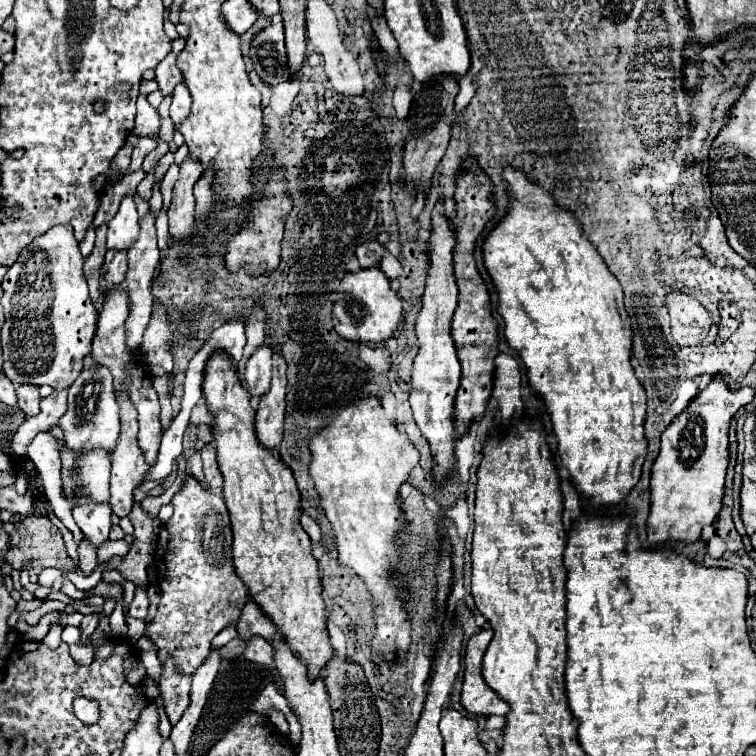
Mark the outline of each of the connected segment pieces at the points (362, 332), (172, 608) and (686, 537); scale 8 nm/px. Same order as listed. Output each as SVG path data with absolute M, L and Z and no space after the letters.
M379 267L361 269L357 273L347 273L339 287L339 297L333 307L335 331L351 343L385 343L403 325L401 299L391 289L389 279L385 279Z
M185 475L183 487L173 497L175 513L173 517L161 527L159 533L159 551L157 551L157 577L161 587L161 603L157 615L149 623L145 635L155 643L159 651L159 659L163 661L167 655L175 657L177 669L183 673L193 673L205 655L209 655L209 647L213 637L239 619L241 607L247 603L247 587L241 577L235 573L231 561L231 523L229 511L221 495L205 489L193 475Z
M711 381L685 409L681 415L673 419L673 423L661 435L661 451L651 469L651 511L647 519L647 543L659 545L667 541L683 541L695 543L701 539L701 531L705 525L711 525L717 513L721 511L723 499L723 483L725 471L729 463L729 421L731 417L747 403L753 401L753 389L741 387L731 391L725 381Z

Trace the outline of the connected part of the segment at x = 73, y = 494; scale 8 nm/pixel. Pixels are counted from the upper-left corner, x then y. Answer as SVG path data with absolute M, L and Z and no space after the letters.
M63 449L63 489L65 495L71 499L93 499L93 501L107 501L109 499L109 473L111 473L111 459L105 451L93 451L81 463L73 451Z

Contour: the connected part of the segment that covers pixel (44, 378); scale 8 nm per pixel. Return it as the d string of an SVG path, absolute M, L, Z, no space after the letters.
M55 225L47 233L35 237L27 245L17 261L9 267L3 279L3 299L5 325L1 331L3 345L3 373L13 383L31 383L31 385L51 385L53 389L71 387L79 377L83 367L83 357L89 353L89 343L97 327L97 309L93 307L87 291L87 281L83 277L83 255L77 247L71 225Z

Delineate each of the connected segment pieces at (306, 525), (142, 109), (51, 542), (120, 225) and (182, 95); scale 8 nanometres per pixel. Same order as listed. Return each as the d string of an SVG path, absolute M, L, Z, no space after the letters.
M303 513L301 515L301 525L307 531L307 535L311 537L311 541L319 541L321 539L321 527L319 527L319 523L313 517L309 517L307 513Z
M139 95L137 99L137 115L135 115L135 127L133 135L157 135L161 129L161 115L159 111L147 101L145 95Z
M29 515L25 519L21 519L19 523L5 523L5 531L11 535L11 543L15 545L13 551L9 551L5 555L5 560L13 569L21 571L29 569L30 581L37 583L41 569L45 567L57 567L63 571L79 571L79 563L75 563L65 549L61 531L49 521L49 517L41 517L41 515Z
M125 195L121 199L115 217L109 221L107 249L121 249L121 247L129 249L129 243L137 239L137 223L139 223L139 215L135 209L135 201L131 195Z
M179 83L173 91L173 103L171 103L171 119L173 123L181 123L189 115L191 109L191 95L185 83Z

